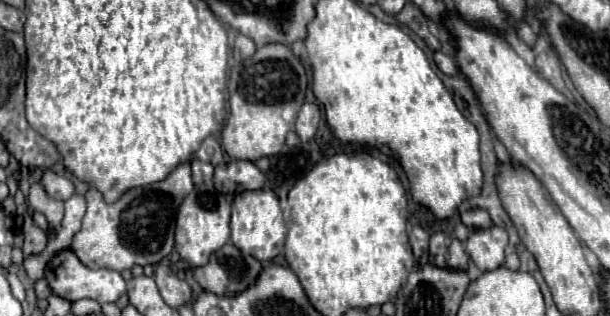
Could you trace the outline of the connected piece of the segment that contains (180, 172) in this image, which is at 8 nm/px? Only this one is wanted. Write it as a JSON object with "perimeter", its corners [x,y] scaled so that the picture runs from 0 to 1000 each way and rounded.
{"perimeter":[[[313,516],[290,522],[261,579],[211,598],[189,642],[172,642],[159,598],[146,598],[139,611],[143,674],[133,725],[116,763],[116,794],[133,820],[133,832],[139,832],[139,845],[179,845],[202,858],[218,839],[257,839],[284,788],[287,680],[313,598]]]}

